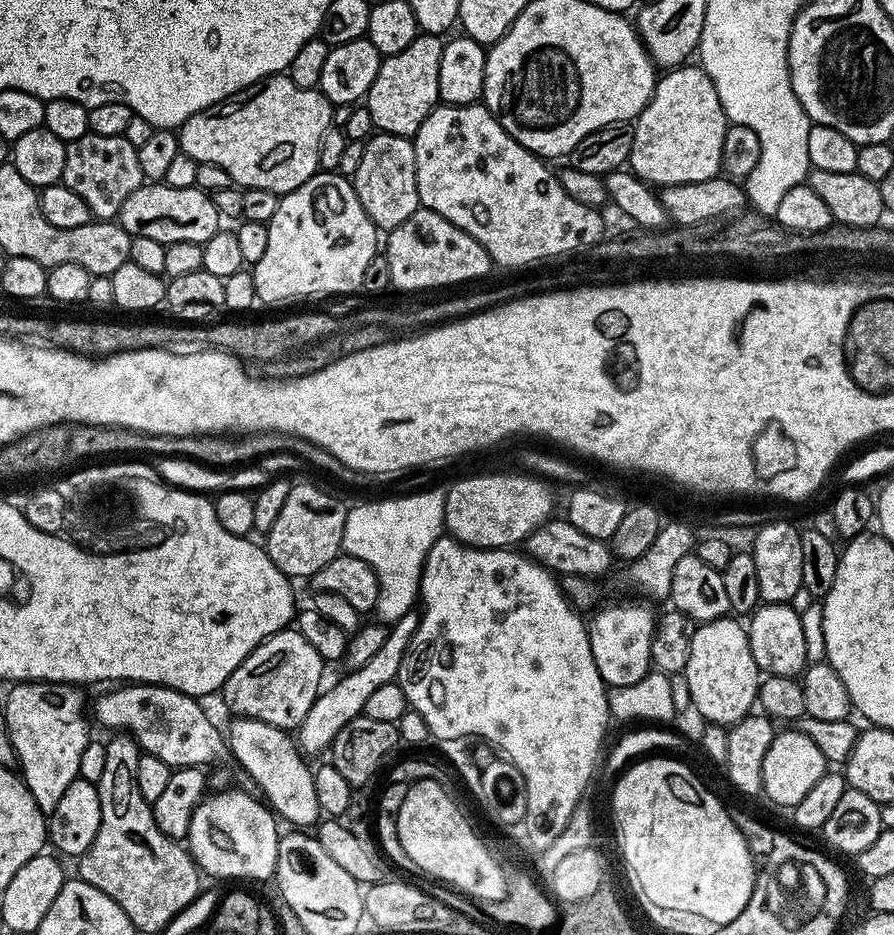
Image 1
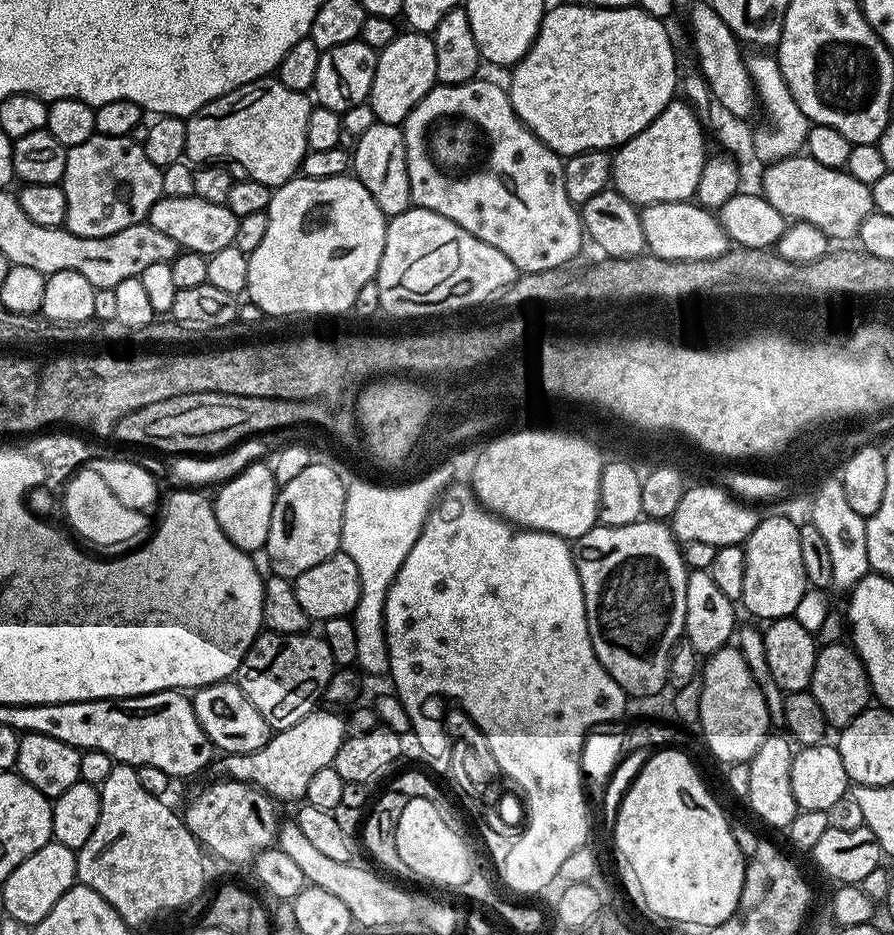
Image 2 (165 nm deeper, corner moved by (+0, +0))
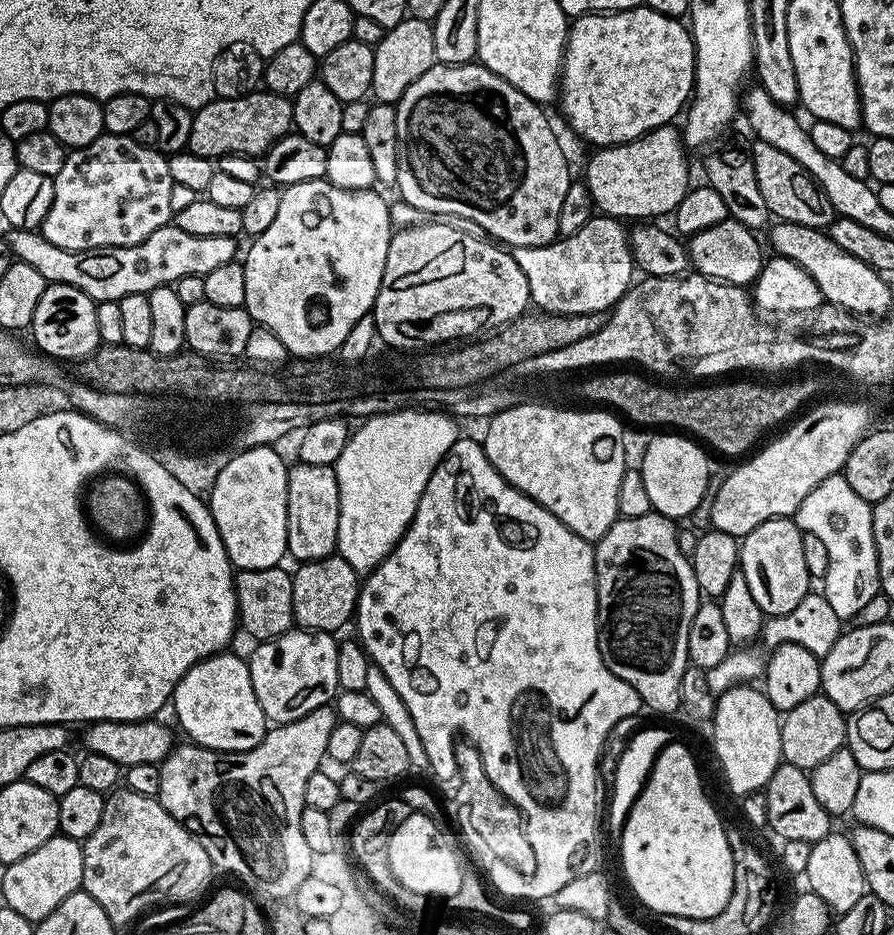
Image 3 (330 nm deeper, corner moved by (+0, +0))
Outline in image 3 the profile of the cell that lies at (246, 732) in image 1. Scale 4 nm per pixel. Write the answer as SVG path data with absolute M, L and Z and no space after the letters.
M232 650L198 661L176 683L170 708L176 711L176 720L189 741L202 748L213 748L216 752L249 752L262 742L270 727L262 706L258 706L247 659L243 655L235 656Z

